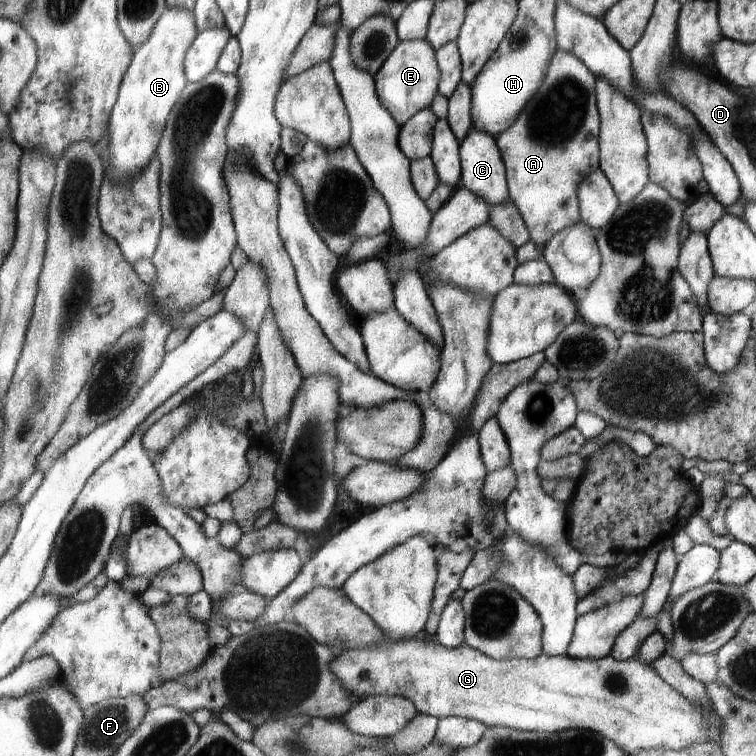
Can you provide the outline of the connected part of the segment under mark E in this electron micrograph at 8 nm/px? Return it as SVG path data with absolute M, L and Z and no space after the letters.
M426 39L401 41L376 74L377 94L394 120L398 122L398 126L403 125L422 108L430 108L436 92L439 91L440 66L436 66L437 54L434 54L432 47L433 45Z

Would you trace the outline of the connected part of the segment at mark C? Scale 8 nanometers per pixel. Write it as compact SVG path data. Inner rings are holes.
M478 129L470 130L469 136L464 137L463 141L459 143L459 150L461 152L462 174L460 180L462 185L468 187L476 196L482 196L490 206L510 199L505 166L492 135Z

